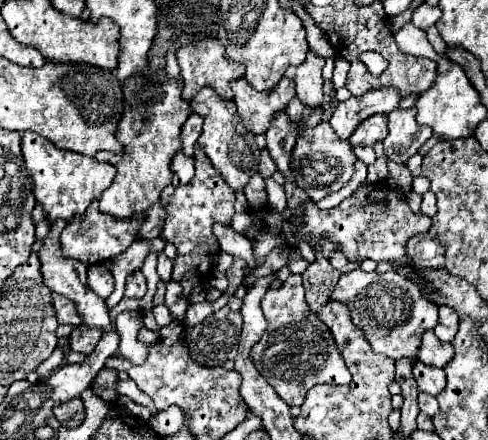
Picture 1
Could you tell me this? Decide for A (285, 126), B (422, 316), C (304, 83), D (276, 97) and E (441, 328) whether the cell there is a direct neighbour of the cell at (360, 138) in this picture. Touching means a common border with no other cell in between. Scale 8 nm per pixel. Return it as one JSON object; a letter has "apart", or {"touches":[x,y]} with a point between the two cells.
{"A":"apart","B":"apart","C":"apart","D":"apart","E":"apart"}

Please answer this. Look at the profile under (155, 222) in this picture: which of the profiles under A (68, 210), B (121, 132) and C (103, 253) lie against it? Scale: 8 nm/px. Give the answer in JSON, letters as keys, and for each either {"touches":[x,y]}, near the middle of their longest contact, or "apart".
{"A":"apart","B":{"touches":[152,205]},"C":{"touches":[142,225]}}

